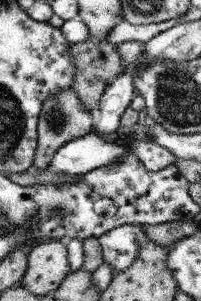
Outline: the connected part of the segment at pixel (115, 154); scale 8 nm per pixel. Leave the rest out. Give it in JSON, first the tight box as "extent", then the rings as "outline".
{"extent":[47,132,126,175],"outline":[[[88,132],[60,146],[48,162],[47,170],[52,174],[84,175],[124,158],[126,152],[112,139],[100,140],[98,135]]]}

